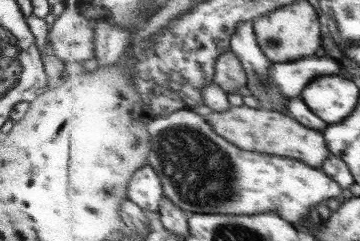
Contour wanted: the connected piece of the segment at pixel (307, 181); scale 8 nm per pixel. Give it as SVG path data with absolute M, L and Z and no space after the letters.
M191 109L153 116L148 126L152 136L148 164L158 170L165 196L193 213L255 216L275 212L291 224L305 224L315 206L318 215L327 219L329 210L323 202L343 194L343 188L322 168L311 168L295 158L245 152L221 138L206 117Z

